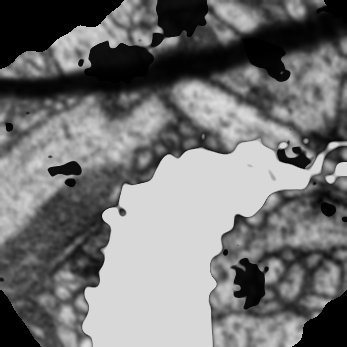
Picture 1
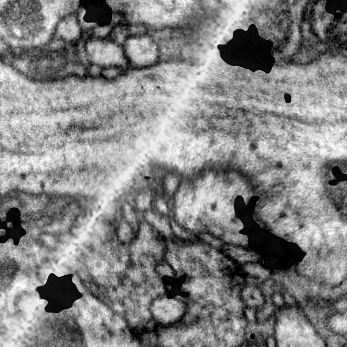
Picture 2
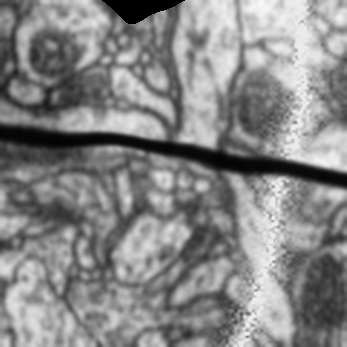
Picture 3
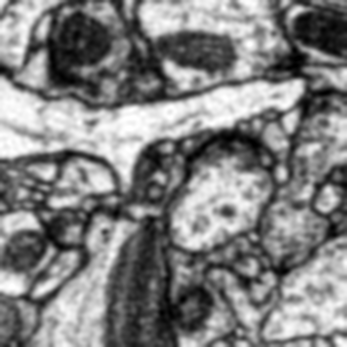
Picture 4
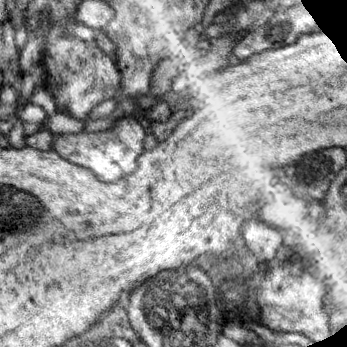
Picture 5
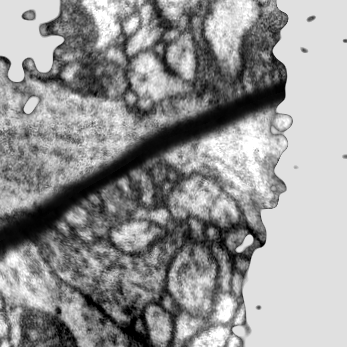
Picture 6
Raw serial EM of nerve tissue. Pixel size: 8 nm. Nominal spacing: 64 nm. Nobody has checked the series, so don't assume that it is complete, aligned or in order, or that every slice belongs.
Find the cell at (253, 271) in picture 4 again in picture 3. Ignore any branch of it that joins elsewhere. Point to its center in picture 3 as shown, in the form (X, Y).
(85, 259)

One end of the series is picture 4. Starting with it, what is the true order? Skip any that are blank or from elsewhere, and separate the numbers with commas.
4, 1, 3, 6, 5, 2

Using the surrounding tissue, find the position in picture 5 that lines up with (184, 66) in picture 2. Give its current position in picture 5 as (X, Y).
(225, 242)

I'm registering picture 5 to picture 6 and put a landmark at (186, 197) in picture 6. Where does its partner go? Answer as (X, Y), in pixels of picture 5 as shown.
(124, 140)

